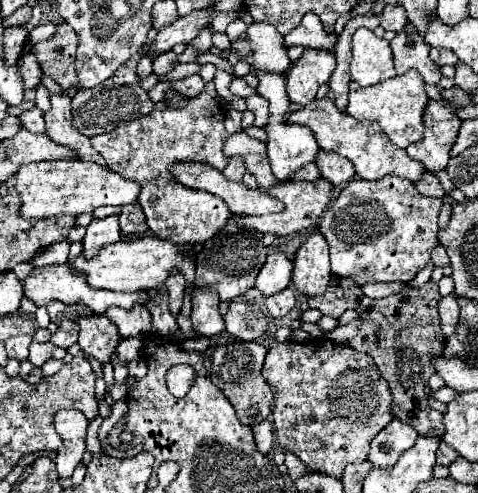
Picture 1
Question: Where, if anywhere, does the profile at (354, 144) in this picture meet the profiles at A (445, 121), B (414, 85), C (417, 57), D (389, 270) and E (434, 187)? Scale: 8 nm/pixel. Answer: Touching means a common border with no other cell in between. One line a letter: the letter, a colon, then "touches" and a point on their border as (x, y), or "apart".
A: touches (415, 159)
B: touches (380, 127)
C: apart
D: touches (387, 175)
E: touches (421, 176)

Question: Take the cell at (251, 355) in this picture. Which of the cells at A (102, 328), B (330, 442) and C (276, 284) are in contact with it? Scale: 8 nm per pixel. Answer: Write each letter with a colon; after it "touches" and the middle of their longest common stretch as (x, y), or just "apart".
A: apart
B: touches (266, 382)
C: apart

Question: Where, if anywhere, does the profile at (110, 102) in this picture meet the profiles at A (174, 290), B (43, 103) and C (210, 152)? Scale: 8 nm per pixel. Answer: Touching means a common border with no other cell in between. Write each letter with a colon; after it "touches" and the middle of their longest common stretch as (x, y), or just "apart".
A: apart
B: apart
C: touches (122, 125)

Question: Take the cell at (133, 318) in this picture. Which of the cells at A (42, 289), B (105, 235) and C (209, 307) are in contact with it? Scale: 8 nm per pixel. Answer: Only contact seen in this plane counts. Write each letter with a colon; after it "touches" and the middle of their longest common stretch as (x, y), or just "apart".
A: touches (124, 308)
B: apart
C: apart

